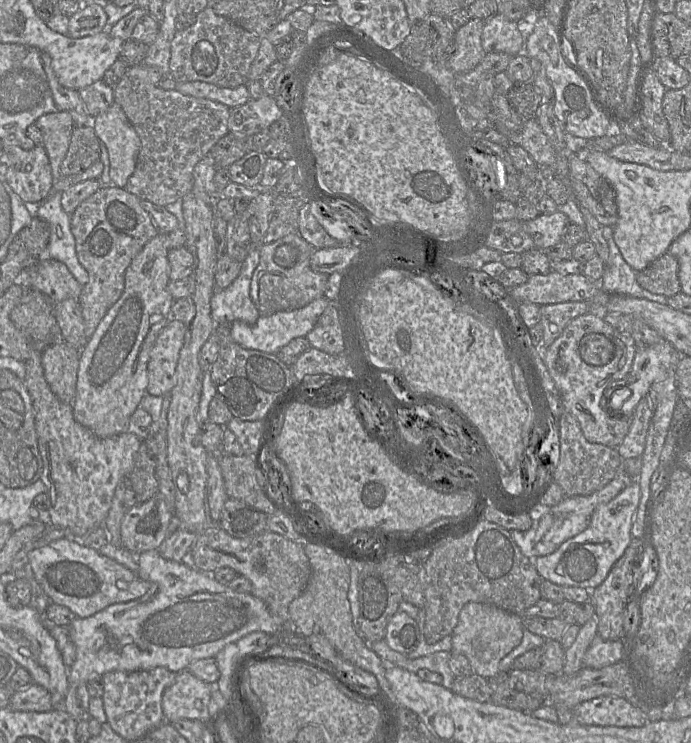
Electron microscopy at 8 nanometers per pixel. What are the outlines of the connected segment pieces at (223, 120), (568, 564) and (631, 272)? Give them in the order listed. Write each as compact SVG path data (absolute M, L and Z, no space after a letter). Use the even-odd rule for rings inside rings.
M143 63L130 66L114 87L114 97L141 141L136 167L125 189L140 200L166 207L192 191L196 164L229 132L230 108L177 90L164 90L159 86L162 77L158 68Z
M634 479L612 500L595 509L590 524L583 532L563 542L553 553L539 556L534 560L535 568L542 579L561 587L582 587L593 590L599 586L632 540L633 517L639 501L640 484L638 479Z
M602 227L604 238L609 246L609 259L605 264L600 287L608 294L627 295L667 305L667 297L653 294L643 289L637 282L637 272L624 260L613 238L613 228Z

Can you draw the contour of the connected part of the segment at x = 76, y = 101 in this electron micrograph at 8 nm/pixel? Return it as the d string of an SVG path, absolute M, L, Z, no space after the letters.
M41 52L41 60L47 75L53 100L59 111L67 111L73 119L75 127L93 127L93 118L85 107L79 92L74 89L60 85L51 66L51 58L48 54Z

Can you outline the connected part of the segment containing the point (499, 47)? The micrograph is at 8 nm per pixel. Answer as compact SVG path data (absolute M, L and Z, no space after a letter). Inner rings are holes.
M495 13L484 20L482 47L485 53L504 52L515 56L524 51L524 41L517 23Z

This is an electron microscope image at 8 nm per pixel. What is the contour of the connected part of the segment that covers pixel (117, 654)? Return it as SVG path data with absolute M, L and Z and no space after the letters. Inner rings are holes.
M158 550L143 552L138 557L137 575L150 583L150 588L142 597L127 602L113 604L88 618L76 617L68 626L71 640L76 648L76 659L68 669L68 691L62 708L77 722L89 720L90 714L78 706L77 687L87 683L92 677L102 677L112 671L142 671L164 667L173 673L187 670L188 666L200 659L215 658L227 644L235 642L252 632L274 632L284 626L273 617L266 604L251 593L237 593L217 582L213 573L204 573L190 562L176 562L161 557Z

